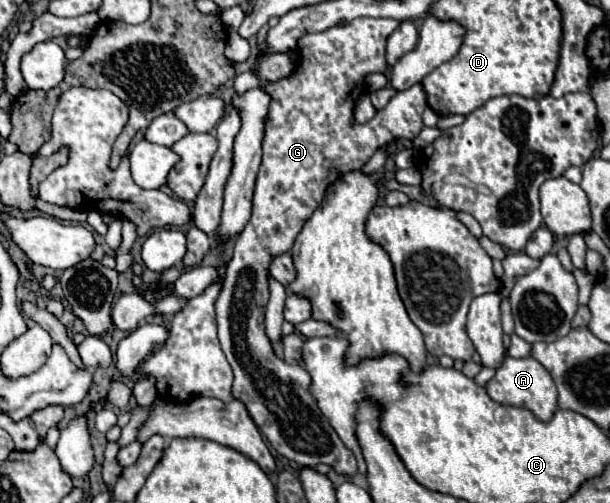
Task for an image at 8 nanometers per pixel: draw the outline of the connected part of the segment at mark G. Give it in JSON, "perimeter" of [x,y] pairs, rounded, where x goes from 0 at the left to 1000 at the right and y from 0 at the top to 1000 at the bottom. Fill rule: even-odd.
{"perimeter":[[[590,34],[580,38],[570,50],[544,54],[528,66],[505,66],[489,85],[495,85],[495,109],[492,125],[482,133],[475,153],[466,153],[449,165],[433,165],[411,141],[392,147],[384,157],[382,173],[389,187],[395,187],[408,175],[433,177],[443,189],[443,213],[433,241],[433,276],[430,276],[430,328],[423,340],[423,360],[416,376],[416,408],[413,408],[413,431],[393,471],[387,471],[384,511],[370,531],[370,547],[364,559],[364,575],[354,594],[354,642],[357,642],[357,674],[364,686],[364,698],[384,738],[380,757],[380,789],[397,797],[413,829],[413,837],[426,849],[426,857],[439,869],[446,889],[466,905],[469,913],[498,924],[515,928],[521,920],[544,924],[548,936],[584,944],[584,909],[580,901],[561,881],[541,837],[525,817],[515,785],[508,781],[511,750],[508,742],[492,730],[469,722],[466,714],[452,710],[443,674],[436,670],[433,650],[433,614],[439,598],[439,519],[452,511],[452,503],[469,503],[479,495],[479,479],[492,463],[498,439],[511,427],[511,419],[525,408],[531,396],[534,372],[551,360],[557,348],[570,340],[590,336],[620,292],[630,284],[639,284],[646,276],[682,276],[682,268],[692,260],[692,225],[695,225],[695,177],[689,169],[679,169],[675,177],[652,185],[639,197],[630,221],[623,221],[616,233],[610,233],[597,249],[577,249],[577,221],[584,209],[584,197],[597,185],[597,153],[603,145],[633,141],[636,125],[630,113],[630,93],[636,70],[652,54],[652,42],[646,38],[613,38],[613,34]]]}

